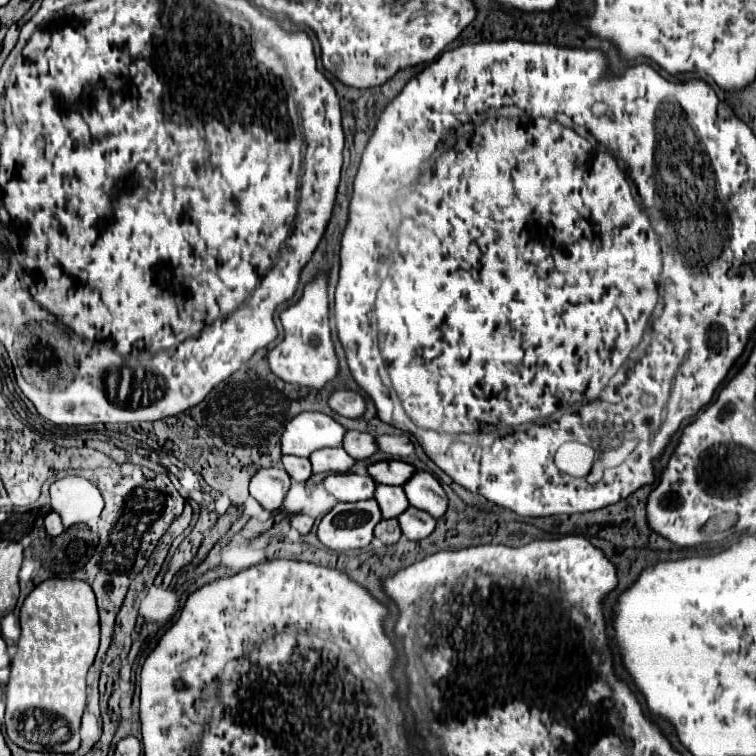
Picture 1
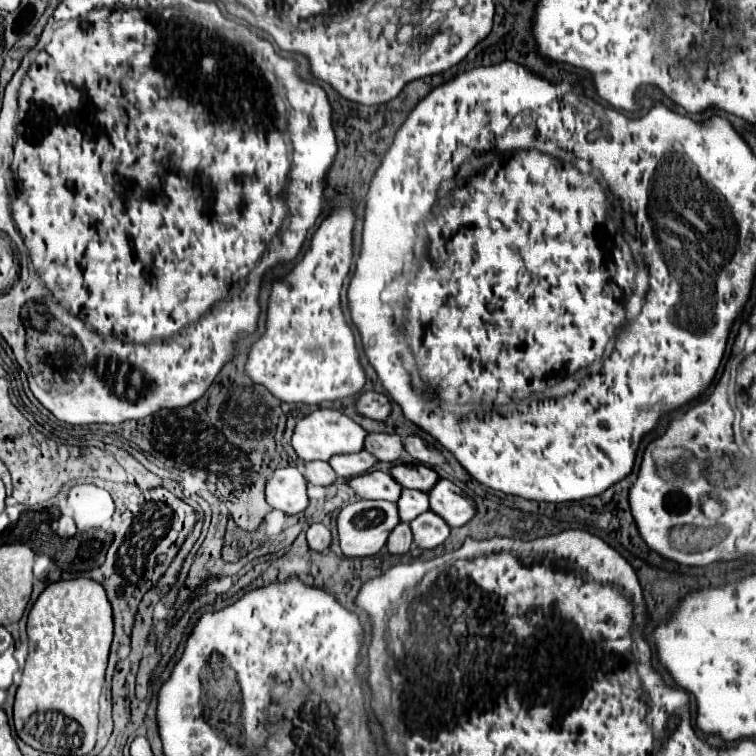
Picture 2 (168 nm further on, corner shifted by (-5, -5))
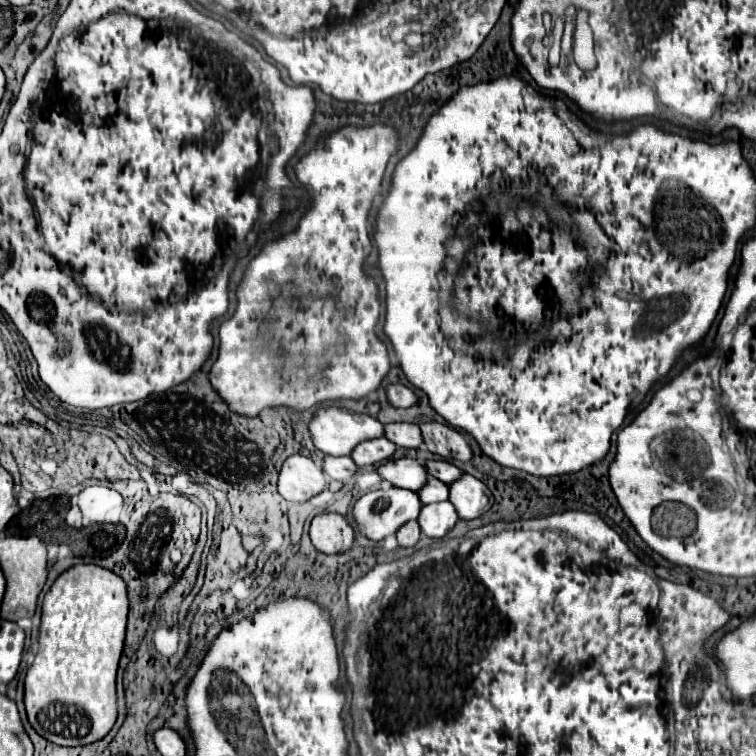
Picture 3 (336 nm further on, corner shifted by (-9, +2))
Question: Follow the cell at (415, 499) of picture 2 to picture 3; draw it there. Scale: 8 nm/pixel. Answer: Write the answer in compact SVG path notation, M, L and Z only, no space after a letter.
M428 478L428 482L418 490L418 496L422 504L432 504L432 502L442 502L448 500L448 486L440 482L438 478Z

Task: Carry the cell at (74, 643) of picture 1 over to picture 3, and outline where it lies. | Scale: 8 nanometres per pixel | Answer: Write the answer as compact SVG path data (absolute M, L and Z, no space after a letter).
M78 564L60 574L42 604L40 650L26 674L26 714L32 728L58 746L102 740L118 718L116 670L128 618L126 582L108 568Z

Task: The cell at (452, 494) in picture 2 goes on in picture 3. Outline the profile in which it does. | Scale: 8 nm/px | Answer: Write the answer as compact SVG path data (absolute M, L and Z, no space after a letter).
M464 474L460 480L450 484L450 502L462 520L474 520L490 510L494 496L482 480Z

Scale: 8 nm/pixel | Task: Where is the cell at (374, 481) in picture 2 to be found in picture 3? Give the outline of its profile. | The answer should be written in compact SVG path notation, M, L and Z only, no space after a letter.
M400 458L400 460L388 460L378 468L380 476L388 480L390 484L406 490L418 492L428 478L428 472L424 470L424 464L420 464L414 458Z

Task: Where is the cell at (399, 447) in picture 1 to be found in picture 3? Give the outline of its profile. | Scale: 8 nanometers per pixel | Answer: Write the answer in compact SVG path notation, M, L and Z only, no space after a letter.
M426 422L420 428L422 428L424 444L428 446L430 452L440 454L446 460L468 462L472 458L472 448L466 436L456 428L440 422Z

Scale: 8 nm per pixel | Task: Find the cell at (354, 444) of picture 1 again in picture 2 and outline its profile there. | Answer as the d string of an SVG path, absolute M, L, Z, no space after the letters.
M368 433L364 439L364 449L372 453L378 461L396 461L402 453L402 439L398 435L388 435L388 433Z

